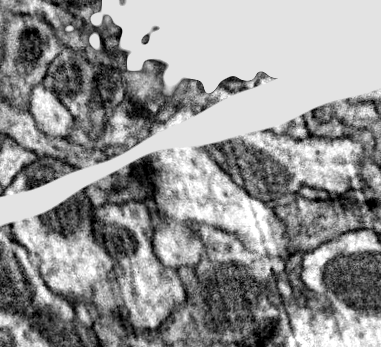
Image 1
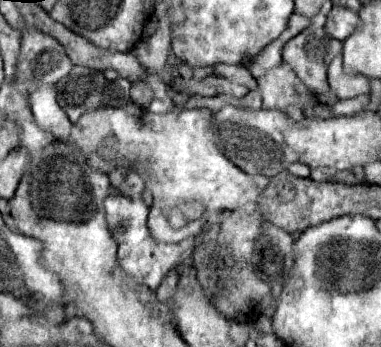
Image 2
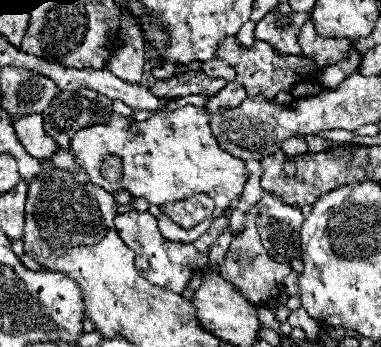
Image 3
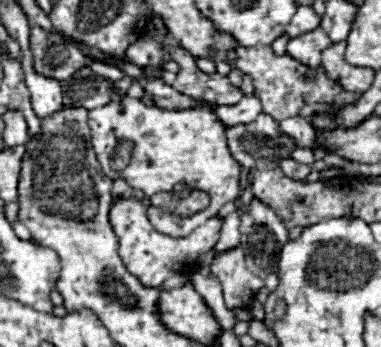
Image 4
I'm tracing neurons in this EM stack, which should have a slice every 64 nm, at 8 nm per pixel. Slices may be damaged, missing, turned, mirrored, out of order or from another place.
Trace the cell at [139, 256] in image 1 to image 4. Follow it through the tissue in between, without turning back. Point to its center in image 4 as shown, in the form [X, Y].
[153, 257]

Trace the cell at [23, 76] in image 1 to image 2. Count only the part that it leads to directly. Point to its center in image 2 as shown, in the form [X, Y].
[42, 62]

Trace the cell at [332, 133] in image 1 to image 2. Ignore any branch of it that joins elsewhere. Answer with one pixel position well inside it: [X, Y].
[360, 103]

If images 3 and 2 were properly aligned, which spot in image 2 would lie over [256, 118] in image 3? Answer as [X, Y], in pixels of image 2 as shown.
[266, 133]

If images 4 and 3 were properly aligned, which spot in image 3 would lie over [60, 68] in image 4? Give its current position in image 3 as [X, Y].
[40, 98]

